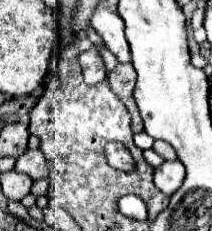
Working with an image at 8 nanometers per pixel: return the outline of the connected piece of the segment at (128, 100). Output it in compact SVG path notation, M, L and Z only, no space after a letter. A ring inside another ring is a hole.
M117 63L117 67L107 73L107 83L109 83L111 91L129 109L131 131L133 133L141 133L143 131L143 119L141 119L137 103L133 99L133 87L135 87L135 69L133 69L133 63Z

